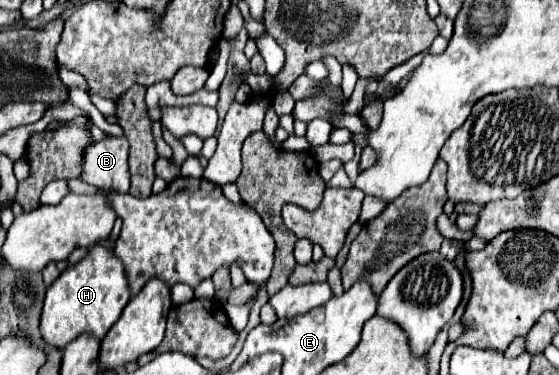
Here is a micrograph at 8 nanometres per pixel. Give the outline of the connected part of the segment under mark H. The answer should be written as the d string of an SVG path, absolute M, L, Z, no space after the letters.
M94 243L84 259L80 259L76 265L68 265L68 269L58 277L58 281L54 281L46 289L40 321L42 337L56 349L64 349L80 333L92 333L102 339L106 331L118 321L128 301L130 289L122 261L114 257L112 249Z

